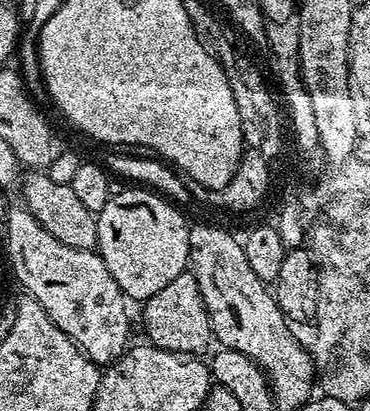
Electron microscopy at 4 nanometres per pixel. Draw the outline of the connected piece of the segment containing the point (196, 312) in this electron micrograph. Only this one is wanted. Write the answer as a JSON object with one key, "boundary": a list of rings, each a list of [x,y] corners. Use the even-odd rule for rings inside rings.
{"boundary":[[[190,270],[182,271],[161,293],[153,293],[143,304],[143,327],[147,330],[146,342],[178,355],[202,356],[207,346],[212,346],[211,314],[205,309],[197,277]]]}

